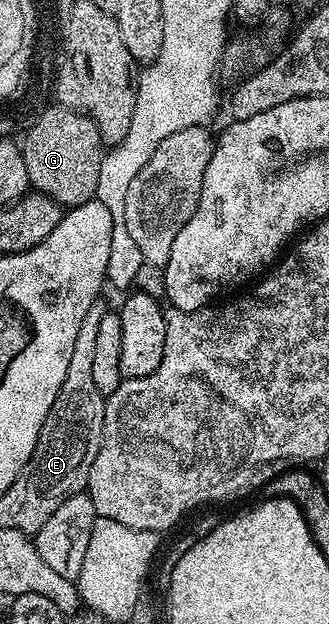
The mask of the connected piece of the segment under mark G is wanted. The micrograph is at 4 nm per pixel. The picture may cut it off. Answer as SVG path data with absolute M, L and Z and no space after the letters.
M48 106L22 139L28 183L33 189L54 198L65 209L77 208L93 199L98 186L98 170L106 151L98 126L89 116L63 106Z

